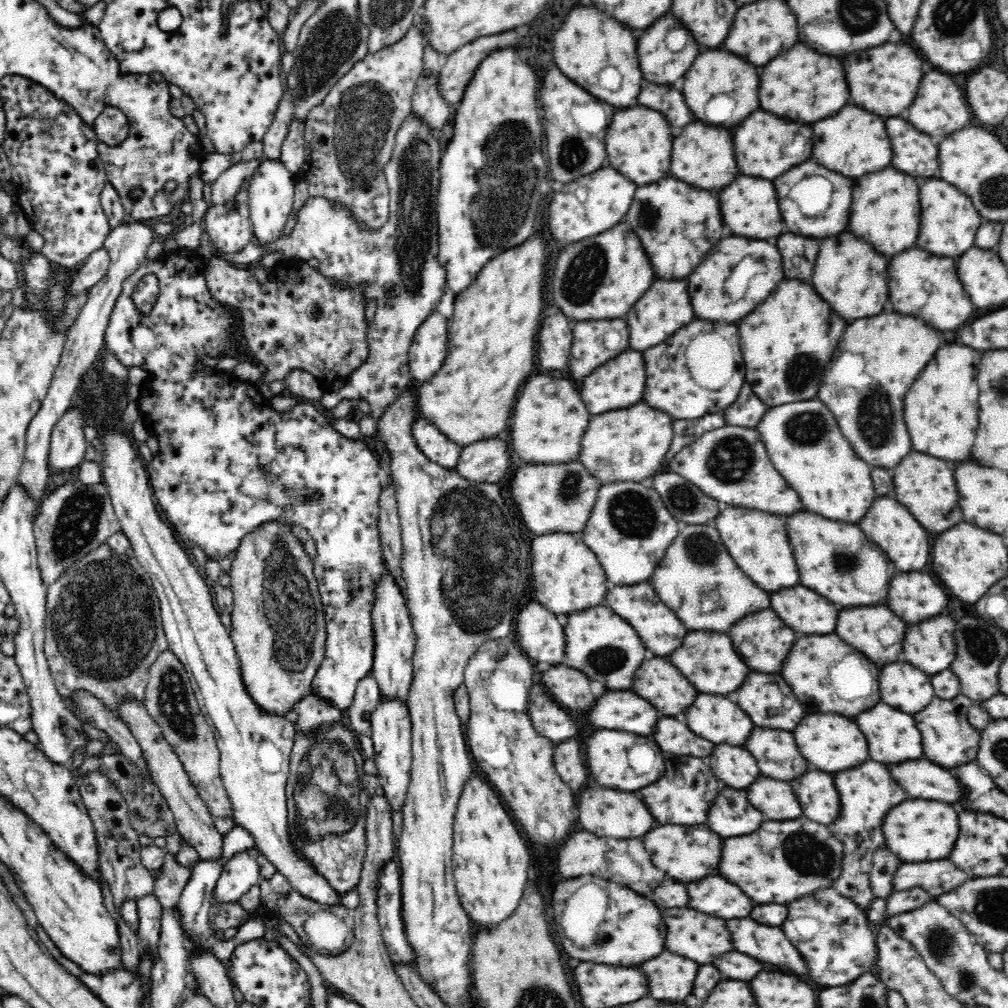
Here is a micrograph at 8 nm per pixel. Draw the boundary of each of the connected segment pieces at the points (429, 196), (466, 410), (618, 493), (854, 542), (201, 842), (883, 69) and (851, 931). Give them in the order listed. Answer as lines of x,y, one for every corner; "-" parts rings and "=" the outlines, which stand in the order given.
411,110
408,116
401,122
395,134
390,158
384,165
383,171
390,189
390,206
388,220
376,229
358,222
354,218
350,207
343,205
334,199
320,196
310,197
302,208
298,210
298,221
294,230
288,234
281,234
273,241
260,243
255,241
244,250
236,254
216,253
212,247
213,256
222,257
228,262
248,265
254,260
260,260
268,254
284,254
293,260
308,261
317,259
320,271
330,277
347,283
348,285
366,285
365,294
369,300
377,302
376,315
369,324
368,346
369,356
357,370
347,377
336,379
334,384
324,387
324,392
316,401
318,406
333,410
342,400
366,400
371,408
371,414
378,418
388,403
397,397
397,394
408,384
413,383
413,376
409,366
410,346
419,327
424,320
433,313
436,305
444,294
445,268
437,259
438,252
438,229
436,203
439,191
439,164
443,157
440,142
434,138
434,129
430,123
424,121
415,110
=
534,232
522,244
487,262
476,282
455,298
452,322
448,324
450,352
444,368
426,384
416,384
419,416
430,417
462,448
508,428
518,394
534,370
536,336
544,310
546,254
544,236
=
610,481
600,485
596,504
582,536
602,562
608,582
630,586
646,583
651,578
656,564
678,536
678,521
654,487
636,481
=
804,510
788,516
788,530
796,554
796,562
800,566
800,578
802,584
816,590
818,594
826,596
834,604
842,606
868,606
878,604
888,598
888,588
876,594
864,594
854,588
854,582
850,578
850,566
854,562
854,554
864,543
870,542
868,535
857,524
838,522
818,514
808,514
=
124,702
120,706
122,720
130,727
132,734
138,739
138,743
144,749
144,757
148,761
148,767
154,775
154,781
160,793
166,799
173,818
176,820
177,832
198,854
200,860
206,862
220,862
223,855
223,841
225,836
220,834
214,826
215,819
211,811
206,807
198,790
193,786
188,774
184,771
178,756
172,750
170,743
163,738
161,728
156,721
147,713
144,705
139,702
=
886,42
872,50
852,52
848,54
844,64
848,66
846,76
854,104
864,106
876,114
898,116
902,110
910,108
918,94
918,86
924,78
924,58
912,46
904,44
=
834,888
799,898
788,904
789,916
782,927
795,943
811,970
811,980
830,987
854,982
861,974
875,971
877,960
876,928
872,927
855,902

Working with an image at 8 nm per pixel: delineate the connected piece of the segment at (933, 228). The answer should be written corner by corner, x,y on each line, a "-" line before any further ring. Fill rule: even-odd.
930,180
922,186
922,226
918,237
918,246
924,246
926,250
940,254
940,256
958,256
964,254
968,248
974,246
976,232
985,221
983,216
978,214
972,200
964,196
958,187
946,180

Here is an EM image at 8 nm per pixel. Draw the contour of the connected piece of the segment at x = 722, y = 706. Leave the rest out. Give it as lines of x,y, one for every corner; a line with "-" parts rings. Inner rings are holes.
700,694
696,698
696,702
686,710
686,722
706,740
732,746
742,746
754,730
754,722
738,704
710,694

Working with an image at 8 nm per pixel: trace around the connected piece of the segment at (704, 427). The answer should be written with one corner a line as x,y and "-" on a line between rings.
724,413
705,414
702,418
688,418
688,420
674,420
674,444
670,446
670,452
664,458
663,470
667,469
668,460
676,454
676,450
682,450
702,434
726,426

